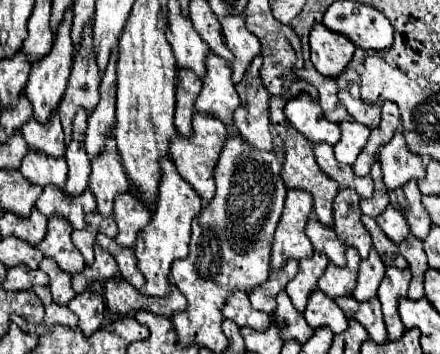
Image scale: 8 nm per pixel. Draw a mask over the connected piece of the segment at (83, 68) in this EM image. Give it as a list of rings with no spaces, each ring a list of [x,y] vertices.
[[[87,26],[87,34],[83,34],[83,42],[79,50],[75,52],[71,76],[67,82],[67,90],[61,98],[61,104],[57,108],[61,126],[65,132],[65,144],[71,142],[71,126],[77,110],[93,112],[97,102],[99,102],[99,70],[95,66],[91,50],[91,26]]]

